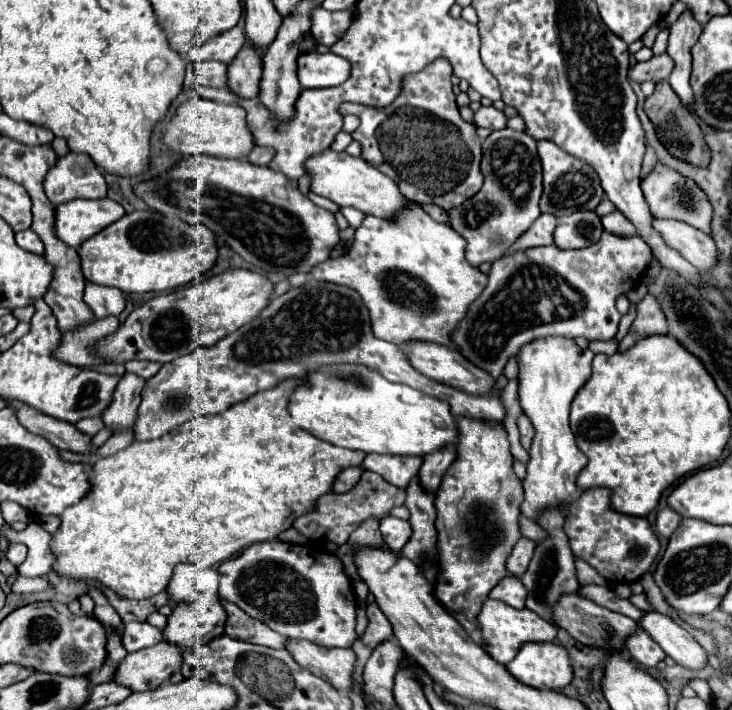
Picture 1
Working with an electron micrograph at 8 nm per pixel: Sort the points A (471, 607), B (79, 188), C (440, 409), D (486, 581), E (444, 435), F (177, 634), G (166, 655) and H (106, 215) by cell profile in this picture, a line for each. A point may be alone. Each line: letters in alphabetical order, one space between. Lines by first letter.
A D
B
C E
F
G
H

